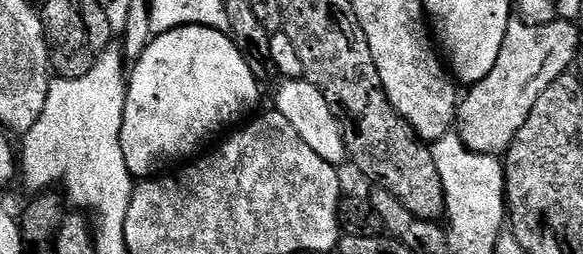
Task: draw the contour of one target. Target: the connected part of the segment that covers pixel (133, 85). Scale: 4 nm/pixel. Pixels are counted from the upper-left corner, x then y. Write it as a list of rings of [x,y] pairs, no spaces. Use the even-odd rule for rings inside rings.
[[[189,25],[159,33],[133,65],[134,70],[128,73],[120,147],[124,151],[124,163],[128,163],[128,171],[135,179],[153,178],[169,170],[173,161],[182,163],[193,158],[205,137],[220,132],[225,125],[241,122],[241,117],[258,101],[260,82],[253,77],[231,34],[221,29]]]

